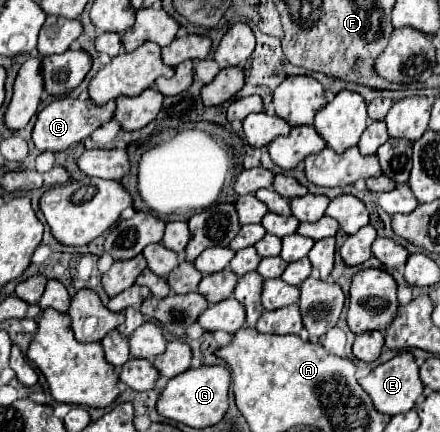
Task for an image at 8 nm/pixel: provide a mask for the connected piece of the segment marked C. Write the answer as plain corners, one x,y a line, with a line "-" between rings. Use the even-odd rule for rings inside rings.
56,98
54,102
50,102
38,116
36,116
36,124
32,130
32,140
34,146
44,152
44,150
52,150
52,152
62,152
66,148
70,148
72,144
78,144
82,140
86,140
96,128
100,128
104,122
114,118
114,110
116,110
116,102
110,100
104,106
96,106
92,100
78,100
78,98

